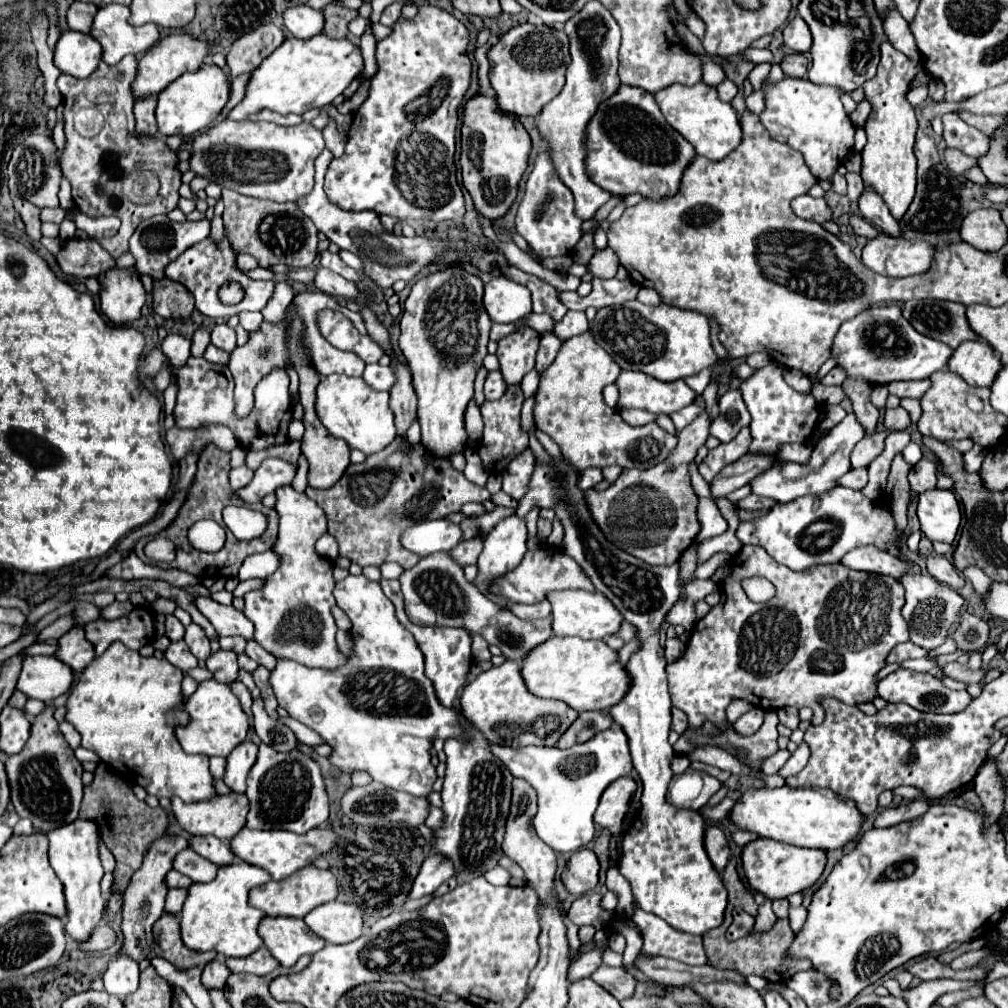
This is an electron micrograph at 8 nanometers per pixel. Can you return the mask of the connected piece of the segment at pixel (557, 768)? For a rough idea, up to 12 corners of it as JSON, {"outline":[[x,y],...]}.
{"outline":[[625,731],[569,749],[489,751],[533,785],[535,831],[559,853],[593,839],[609,783],[633,769]]}

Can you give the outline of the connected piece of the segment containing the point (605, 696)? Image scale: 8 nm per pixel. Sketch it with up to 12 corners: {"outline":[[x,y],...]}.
{"outline":[[549,637],[521,677],[575,711],[619,703],[629,675],[601,639]]}

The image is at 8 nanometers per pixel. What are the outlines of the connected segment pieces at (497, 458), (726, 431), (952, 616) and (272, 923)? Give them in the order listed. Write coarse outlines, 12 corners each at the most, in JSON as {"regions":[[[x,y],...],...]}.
{"regions":[[[507,387],[481,405],[477,449],[485,469],[503,473],[527,449],[523,393]],[[739,391],[719,399],[721,415],[709,433],[731,441],[751,417]],[[907,575],[903,617],[927,651],[947,639],[963,597],[931,575]],[[265,917],[259,933],[283,967],[325,939],[303,919]]]}

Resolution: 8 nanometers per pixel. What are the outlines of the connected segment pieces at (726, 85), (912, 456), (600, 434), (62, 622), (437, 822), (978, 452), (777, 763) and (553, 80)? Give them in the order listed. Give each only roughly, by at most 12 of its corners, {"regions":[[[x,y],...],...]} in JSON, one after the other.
{"regions":[[[729,79],[717,86],[719,98],[731,102],[738,87]],[[919,443],[903,449],[907,463],[917,463],[923,457]],[[593,331],[541,373],[533,419],[579,471],[649,469],[677,445],[601,391],[619,365]],[[65,615],[47,625],[37,642],[59,639],[75,625],[73,615]],[[430,806],[425,824],[431,829],[443,825],[443,812]],[[979,445],[963,455],[969,471],[979,471],[985,449]],[[787,749],[778,750],[765,759],[761,771],[765,775],[777,773],[791,757]],[[535,25],[489,51],[501,111],[535,117],[565,85],[567,35]]]}

